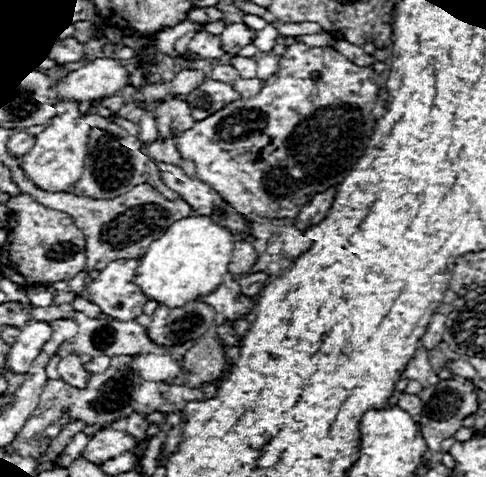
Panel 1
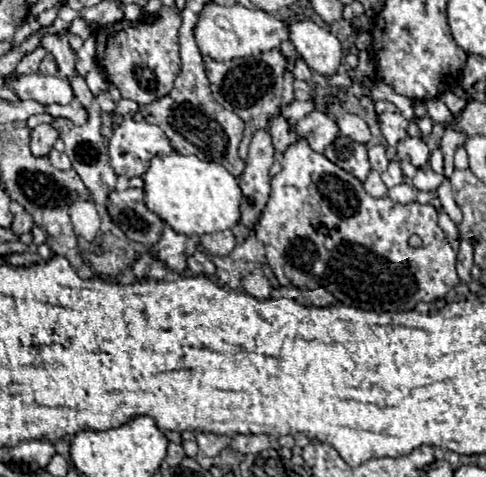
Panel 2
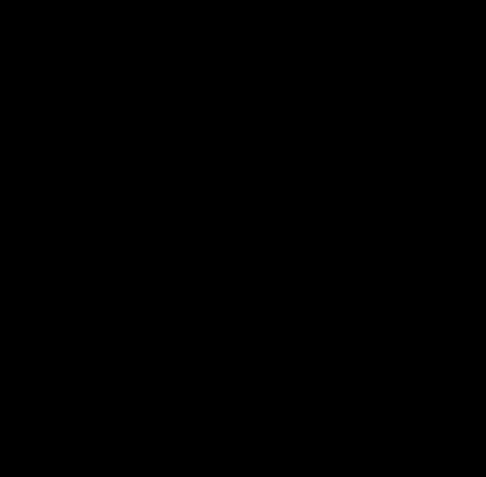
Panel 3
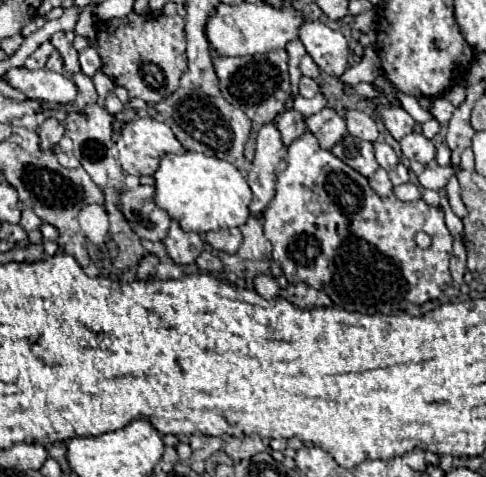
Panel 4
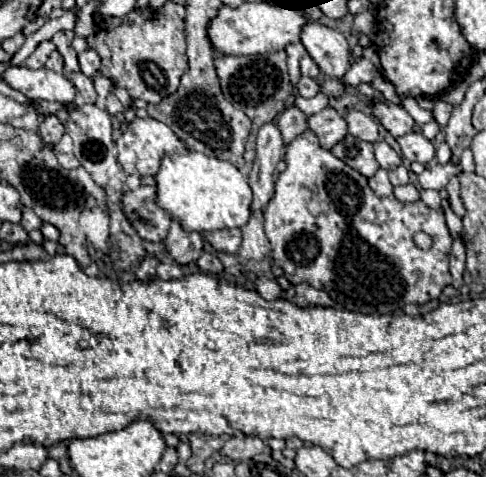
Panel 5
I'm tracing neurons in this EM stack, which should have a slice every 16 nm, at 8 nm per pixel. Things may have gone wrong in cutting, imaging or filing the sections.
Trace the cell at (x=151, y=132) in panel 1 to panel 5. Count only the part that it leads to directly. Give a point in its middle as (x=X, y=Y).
(x=313, y=106)

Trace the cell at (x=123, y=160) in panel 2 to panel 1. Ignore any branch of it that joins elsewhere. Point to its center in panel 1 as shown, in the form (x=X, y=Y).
(x=114, y=290)

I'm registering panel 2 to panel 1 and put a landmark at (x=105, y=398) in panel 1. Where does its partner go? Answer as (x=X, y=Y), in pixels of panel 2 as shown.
(x=32, y=182)

